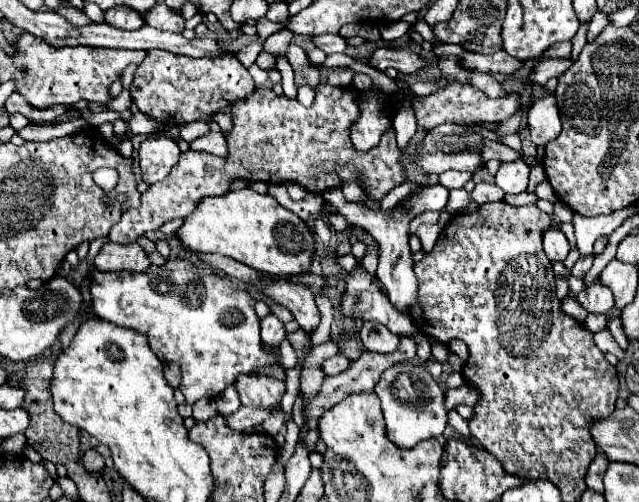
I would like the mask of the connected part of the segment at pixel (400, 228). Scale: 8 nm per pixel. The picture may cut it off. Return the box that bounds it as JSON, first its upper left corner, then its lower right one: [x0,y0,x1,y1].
[324,185,449,311]

